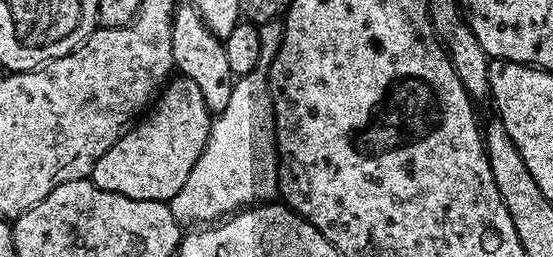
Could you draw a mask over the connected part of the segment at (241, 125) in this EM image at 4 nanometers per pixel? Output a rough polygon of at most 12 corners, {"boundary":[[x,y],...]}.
{"boundary":[[281,19],[259,27],[260,62],[184,186],[179,224],[210,226],[278,196],[270,67]]}

